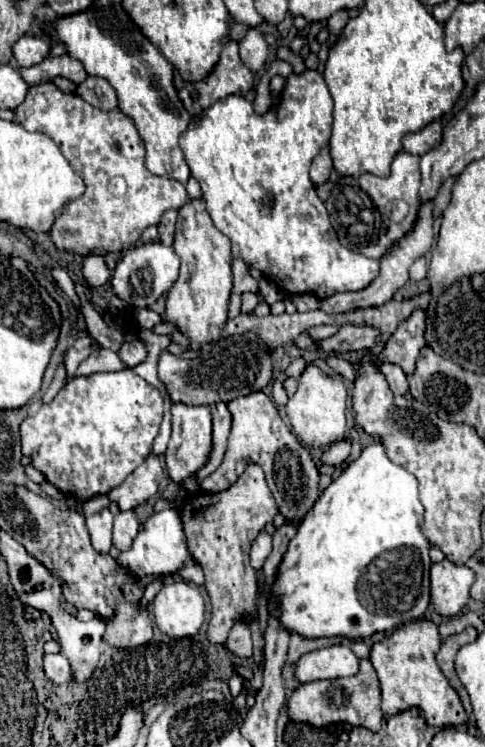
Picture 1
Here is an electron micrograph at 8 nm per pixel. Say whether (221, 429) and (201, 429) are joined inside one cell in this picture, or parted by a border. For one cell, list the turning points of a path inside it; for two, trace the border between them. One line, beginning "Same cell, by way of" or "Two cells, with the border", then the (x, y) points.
Two cells, with the border (194, 476), (207, 464), (207, 460), (209, 460), (209, 456), (213, 451), (213, 417), (211, 407)

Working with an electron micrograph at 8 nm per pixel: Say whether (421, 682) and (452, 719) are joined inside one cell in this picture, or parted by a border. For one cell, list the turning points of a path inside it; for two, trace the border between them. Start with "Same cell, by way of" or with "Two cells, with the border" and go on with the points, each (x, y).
Same cell, by way of (446, 719)

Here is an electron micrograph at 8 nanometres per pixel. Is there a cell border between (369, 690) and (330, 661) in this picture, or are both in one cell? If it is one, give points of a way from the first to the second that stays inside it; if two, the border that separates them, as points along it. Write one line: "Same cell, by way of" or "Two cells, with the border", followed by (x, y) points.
Two cells, with the border (300, 683), (354, 676), (359, 671), (360, 657)

